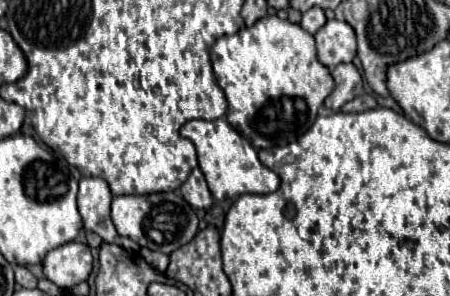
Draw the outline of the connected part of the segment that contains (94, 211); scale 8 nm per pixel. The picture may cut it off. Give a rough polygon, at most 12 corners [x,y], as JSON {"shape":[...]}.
{"shape":[[83,177],[77,195],[87,231],[105,243],[139,251],[121,237],[111,221],[109,185],[99,177]]}

